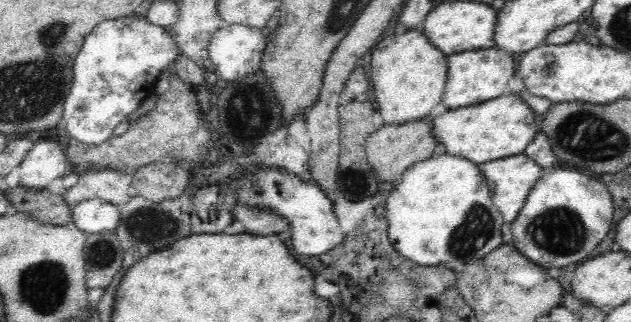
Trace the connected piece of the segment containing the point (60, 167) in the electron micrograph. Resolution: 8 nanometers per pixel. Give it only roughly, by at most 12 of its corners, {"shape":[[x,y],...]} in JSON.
{"shape":[[56,142],[33,144],[19,164],[19,186],[42,190],[62,177],[69,154]]}

